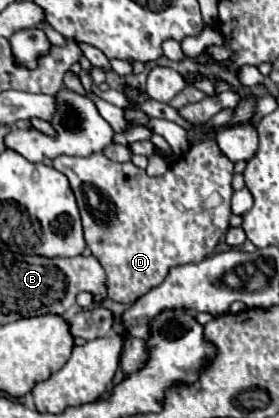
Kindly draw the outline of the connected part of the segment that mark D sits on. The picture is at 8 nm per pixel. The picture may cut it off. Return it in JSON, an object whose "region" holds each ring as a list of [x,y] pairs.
{"region":[[[213,132],[201,136],[197,144],[191,144],[189,152],[183,158],[179,158],[179,162],[171,164],[169,170],[159,178],[147,176],[145,170],[137,168],[131,160],[123,164],[111,162],[101,152],[91,154],[87,158],[61,156],[53,160],[53,168],[57,168],[69,178],[69,184],[75,192],[81,210],[87,248],[101,262],[107,274],[109,300],[133,304],[151,288],[159,286],[173,266],[201,262],[215,250],[219,238],[229,228],[233,194],[231,180],[235,174],[233,166],[235,164],[219,150]]]}

